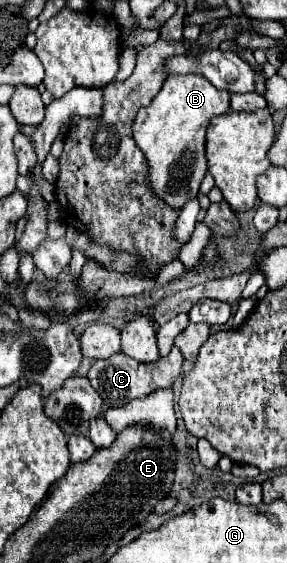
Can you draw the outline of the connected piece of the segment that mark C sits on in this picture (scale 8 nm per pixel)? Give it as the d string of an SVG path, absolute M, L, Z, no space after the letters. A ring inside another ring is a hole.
M172 347L168 357L162 357L154 363L138 363L130 357L126 357L124 353L116 353L110 359L104 361L94 361L94 365L88 371L88 379L92 383L92 387L100 393L100 397L110 405L110 407L122 407L126 403L130 403L132 399L138 397L146 397L158 389L170 389L174 385L174 381L180 375L184 357L180 353L178 347Z

